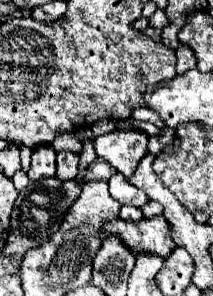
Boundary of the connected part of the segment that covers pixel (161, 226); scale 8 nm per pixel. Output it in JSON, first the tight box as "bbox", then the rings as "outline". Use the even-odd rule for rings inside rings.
{"bbox":[103,215,175,259],"outline":[[[161,215],[143,219],[139,223],[117,219],[117,221],[105,223],[103,233],[107,237],[111,235],[119,237],[135,255],[157,253],[159,257],[165,259],[175,249],[169,223]]]}

